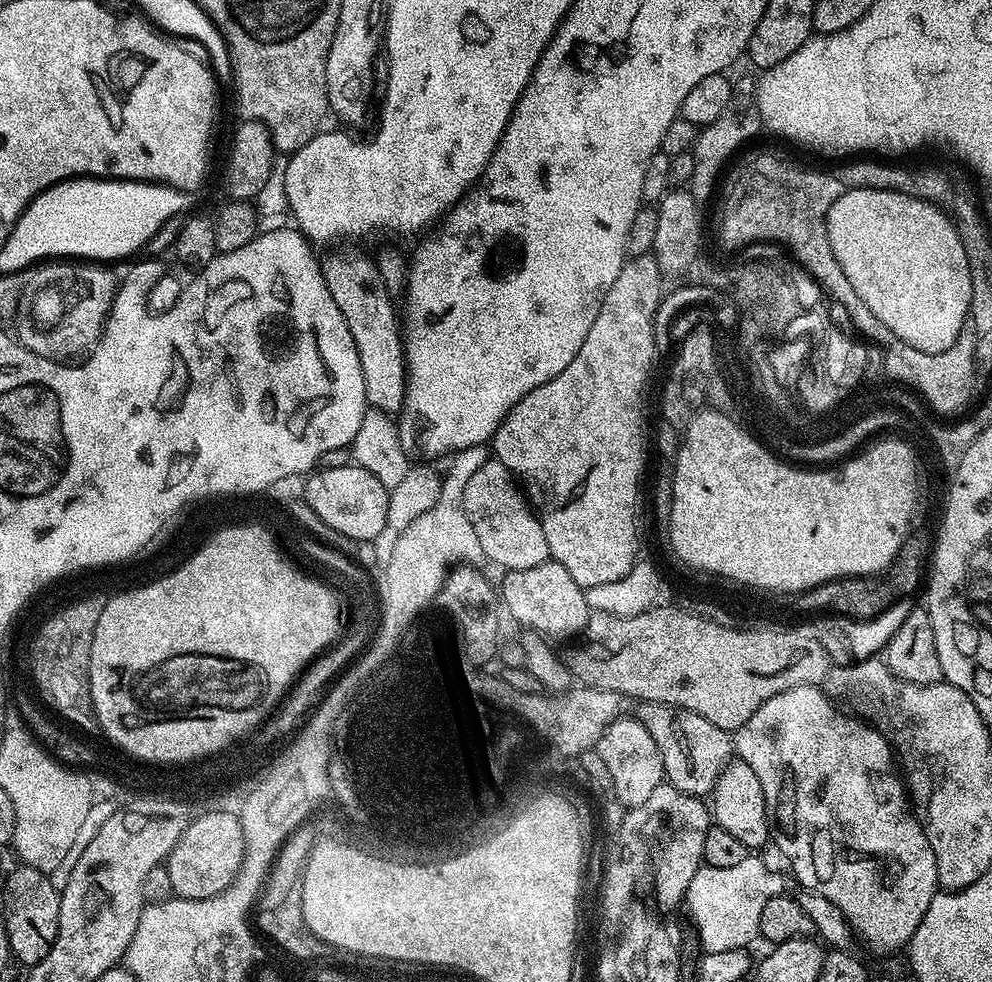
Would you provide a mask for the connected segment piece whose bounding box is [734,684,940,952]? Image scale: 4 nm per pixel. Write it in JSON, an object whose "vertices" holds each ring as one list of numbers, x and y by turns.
{"vertices":[[799,684,782,694,774,694,774,698,762,702,762,706,758,706,754,714,750,714,748,721,734,733,734,752,739,759,748,763,750,770,754,770,758,782,762,782,762,790,771,819,775,827,776,824,780,827,780,848,788,855,788,860,792,863,792,872,805,884,803,887,824,895,834,902,834,905,838,906,848,919,853,933,859,939,861,936,870,947,877,948,880,952,892,952,900,947,903,949,911,941,914,930,918,930,918,922,922,922,930,902,936,897,940,879,934,850,930,850,930,842,924,832,924,826,920,823,919,816,910,807,910,796,906,791,905,781,898,771,898,764,887,738,877,728,873,728,871,723,861,722,855,715,841,711,817,685]]}

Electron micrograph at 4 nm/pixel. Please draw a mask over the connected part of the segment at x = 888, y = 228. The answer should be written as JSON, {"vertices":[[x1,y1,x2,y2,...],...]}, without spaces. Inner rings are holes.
{"vertices":[[849,188,844,190,839,198,832,203,828,211,828,234,829,242,833,248,842,270,848,276,854,290,859,298,898,336,898,338,914,346,915,350,926,355,937,355,940,351,949,350,955,345,955,340,959,338,961,332,965,331,966,321,969,319,969,308,971,306,971,276,970,264,966,258,965,247,956,224,951,215,941,205,923,200,917,196,911,196,909,192,901,192,891,188]]}

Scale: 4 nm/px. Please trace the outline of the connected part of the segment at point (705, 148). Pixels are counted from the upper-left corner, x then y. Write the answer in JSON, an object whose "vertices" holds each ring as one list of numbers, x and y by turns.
{"vertices":[[744,76,738,79,732,86,732,97,726,106,726,110,722,110,722,114,718,114,718,118,712,124,703,125,699,129,695,144,692,145,690,151,694,158,694,174,690,181,690,191,692,196,698,202,705,202,712,196,712,191,716,188,716,179,720,176,720,171,724,168,724,163,728,160,728,155,735,150,739,144,747,142,751,136,756,136,762,132,762,121,760,118,760,107,756,101,756,85,755,79]]}

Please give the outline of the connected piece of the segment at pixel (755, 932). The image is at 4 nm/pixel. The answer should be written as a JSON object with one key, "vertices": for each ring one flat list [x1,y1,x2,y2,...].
{"vertices":[[750,854,738,862,738,866,702,866,694,874,688,887,686,909,692,915,692,924,703,951,714,953,749,947,751,940,760,936,760,919,766,902,785,895,783,878,756,856,759,855]]}

